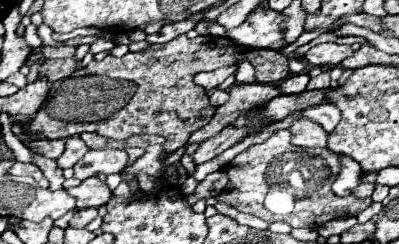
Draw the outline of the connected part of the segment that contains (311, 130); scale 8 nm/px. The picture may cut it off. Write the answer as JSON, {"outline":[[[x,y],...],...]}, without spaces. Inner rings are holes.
{"outline":[[[296,120],[290,126],[292,132],[292,144],[300,146],[300,148],[312,148],[312,146],[320,146],[326,148],[326,138],[328,132],[324,132],[318,124],[308,122],[308,120]]]}

